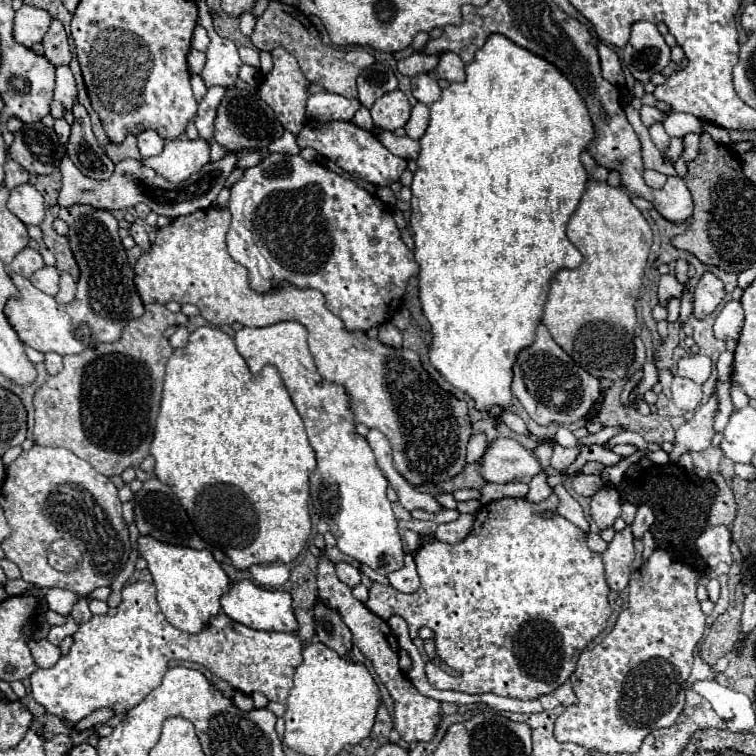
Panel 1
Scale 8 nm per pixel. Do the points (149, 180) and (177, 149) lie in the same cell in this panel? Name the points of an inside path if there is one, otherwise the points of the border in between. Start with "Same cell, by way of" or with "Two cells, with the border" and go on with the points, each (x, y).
Two cells, with the border (140, 160), (143, 165), (154, 169), (159, 175), (171, 181), (171, 183), (186, 181), (193, 173), (200, 171), (203, 165), (210, 162)

